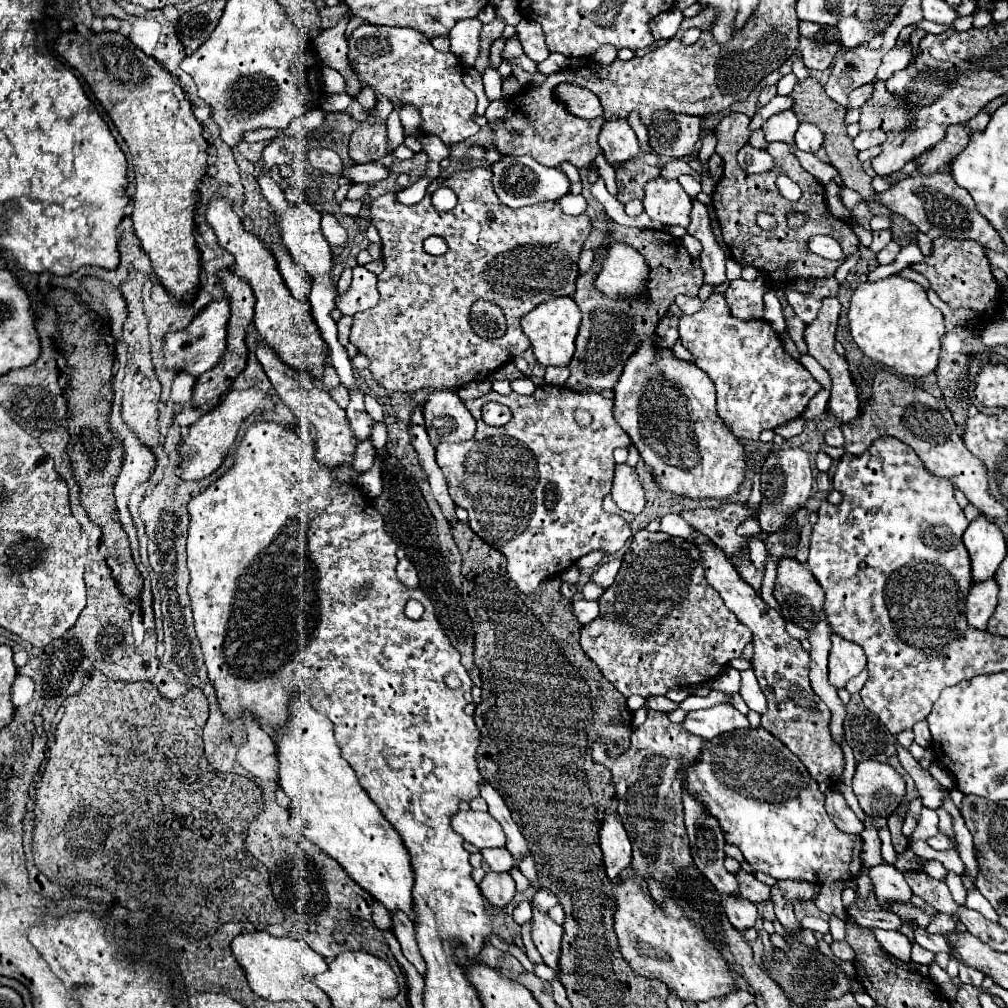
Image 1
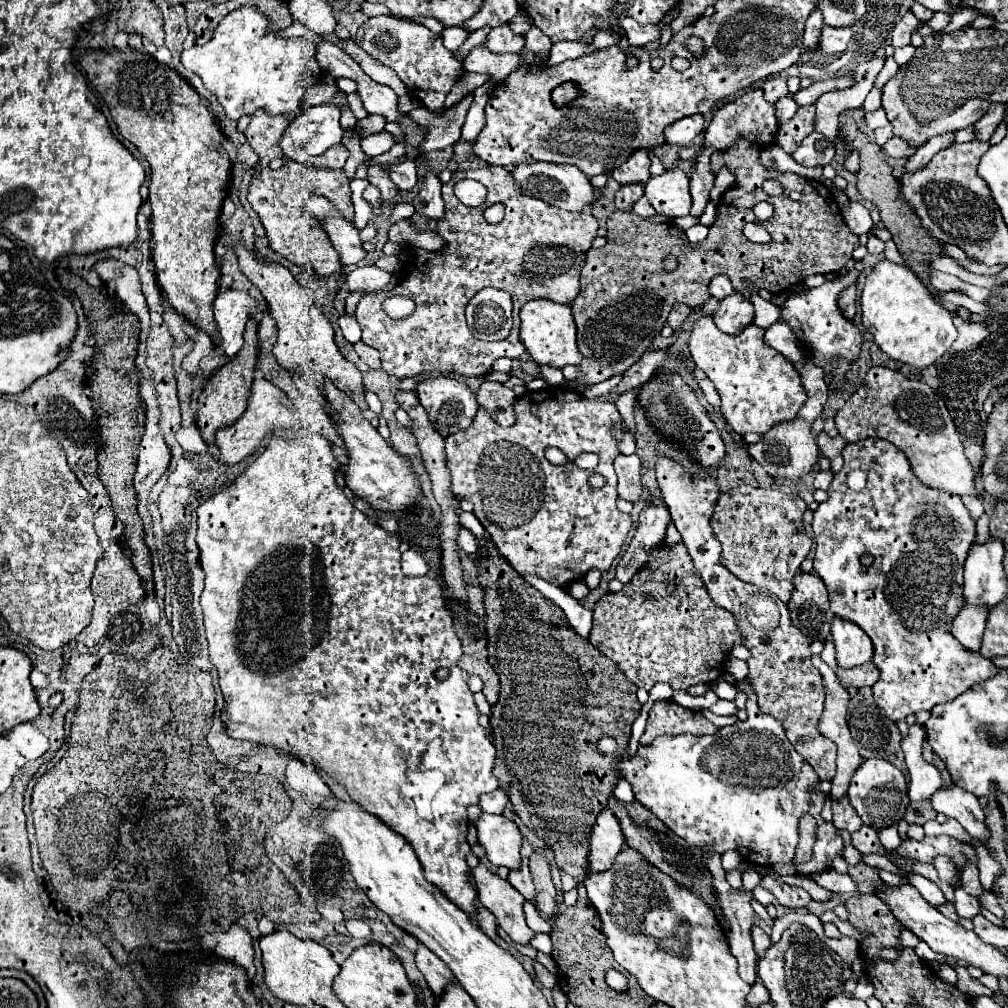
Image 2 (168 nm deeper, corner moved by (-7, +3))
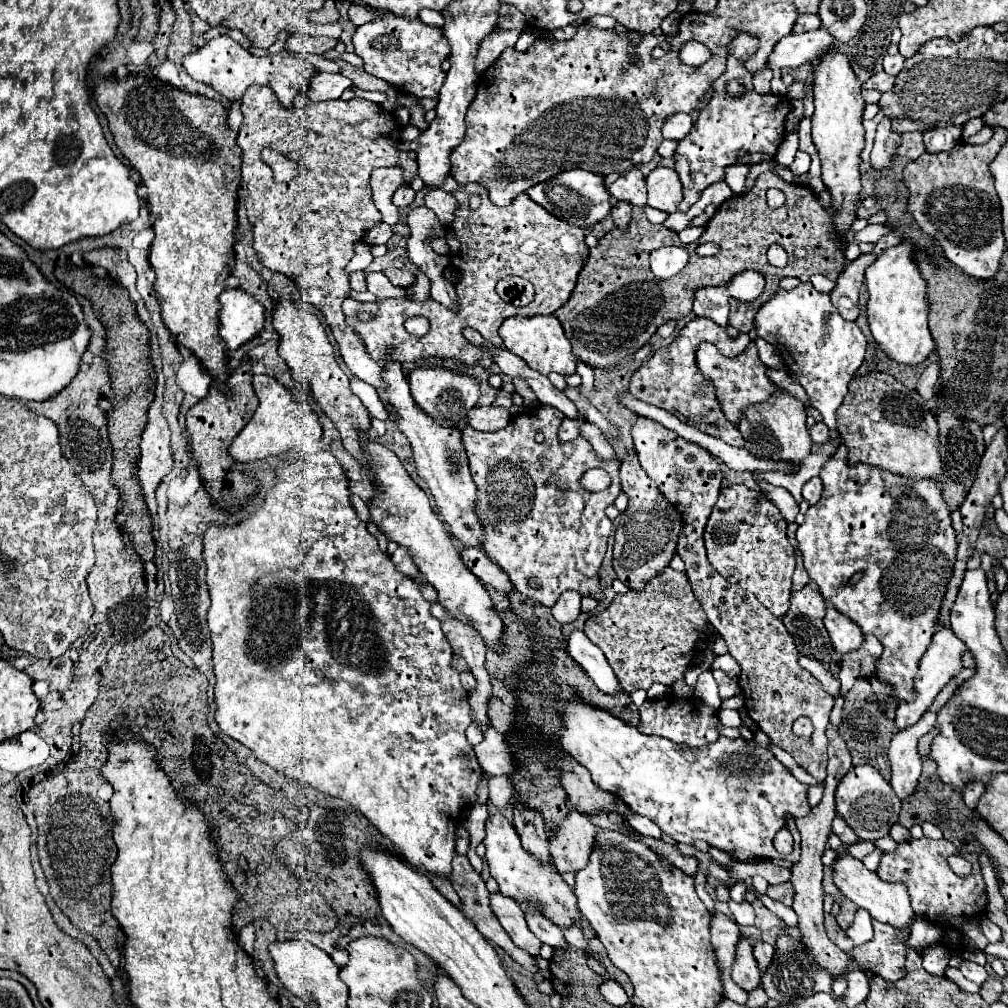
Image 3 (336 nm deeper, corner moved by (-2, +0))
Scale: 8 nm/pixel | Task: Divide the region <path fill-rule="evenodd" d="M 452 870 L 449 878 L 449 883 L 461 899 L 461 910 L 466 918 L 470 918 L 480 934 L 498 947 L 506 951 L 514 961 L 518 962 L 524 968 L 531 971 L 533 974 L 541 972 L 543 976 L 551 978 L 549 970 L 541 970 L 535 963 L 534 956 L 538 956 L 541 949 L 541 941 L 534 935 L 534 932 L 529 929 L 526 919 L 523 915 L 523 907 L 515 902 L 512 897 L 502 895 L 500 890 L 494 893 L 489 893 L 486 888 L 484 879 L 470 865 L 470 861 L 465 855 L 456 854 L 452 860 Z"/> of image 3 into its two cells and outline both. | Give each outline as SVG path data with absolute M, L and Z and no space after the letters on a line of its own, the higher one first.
M456 854L455 859L452 860L451 864L452 870L449 883L451 883L451 886L454 890L456 890L456 893L461 899L461 910L466 918L471 919L472 923L474 923L476 926L476 929L480 931L480 934L484 936L487 941L490 941L502 948L512 957L514 961L518 962L524 968L530 970L531 973L537 974L537 972L541 972L543 976L546 976L550 979L551 974L549 973L549 970L541 970L537 966L537 963L535 963L534 956L516 947L516 945L512 943L510 936L506 933L506 931L504 931L503 927L500 926L498 918L496 918L496 915L494 915L494 912L491 908L489 897L491 893L489 893L488 888L486 888L484 879L480 875L481 873L476 872L476 870L472 868L472 865L470 865L468 857L465 855Z
M500 890L491 893L489 897L492 911L498 918L500 926L510 936L512 943L530 955L538 956L542 943L529 929L523 915L523 907L519 906L512 897L502 895Z

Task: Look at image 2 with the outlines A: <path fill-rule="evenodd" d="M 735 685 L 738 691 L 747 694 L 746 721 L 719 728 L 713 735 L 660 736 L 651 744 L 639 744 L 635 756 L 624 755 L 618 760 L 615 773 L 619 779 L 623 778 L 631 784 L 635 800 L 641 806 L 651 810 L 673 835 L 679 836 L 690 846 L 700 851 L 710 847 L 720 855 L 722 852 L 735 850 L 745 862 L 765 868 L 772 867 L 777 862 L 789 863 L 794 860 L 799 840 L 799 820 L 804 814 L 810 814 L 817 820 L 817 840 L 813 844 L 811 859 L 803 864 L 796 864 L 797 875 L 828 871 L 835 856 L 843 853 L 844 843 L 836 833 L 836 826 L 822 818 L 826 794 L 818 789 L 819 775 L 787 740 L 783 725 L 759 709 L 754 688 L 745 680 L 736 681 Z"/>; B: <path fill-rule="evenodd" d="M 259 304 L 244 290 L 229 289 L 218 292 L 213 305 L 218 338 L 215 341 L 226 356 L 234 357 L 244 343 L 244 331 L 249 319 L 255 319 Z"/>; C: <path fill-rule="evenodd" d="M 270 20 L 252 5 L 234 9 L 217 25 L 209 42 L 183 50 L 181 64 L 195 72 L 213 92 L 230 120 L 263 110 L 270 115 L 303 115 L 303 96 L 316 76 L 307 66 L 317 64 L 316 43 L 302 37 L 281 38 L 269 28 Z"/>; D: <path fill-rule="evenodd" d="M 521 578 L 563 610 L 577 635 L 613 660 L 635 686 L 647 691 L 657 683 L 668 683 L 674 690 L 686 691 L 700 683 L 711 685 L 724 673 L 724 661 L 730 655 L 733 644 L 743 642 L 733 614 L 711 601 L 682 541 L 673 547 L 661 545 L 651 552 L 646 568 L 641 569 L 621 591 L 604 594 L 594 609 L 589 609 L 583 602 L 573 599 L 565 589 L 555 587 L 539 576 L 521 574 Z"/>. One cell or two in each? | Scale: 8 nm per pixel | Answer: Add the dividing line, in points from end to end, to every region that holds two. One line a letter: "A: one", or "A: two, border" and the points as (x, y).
A: one
B: one
C: one
D: two, border (592, 609), (591, 628), (588, 639)

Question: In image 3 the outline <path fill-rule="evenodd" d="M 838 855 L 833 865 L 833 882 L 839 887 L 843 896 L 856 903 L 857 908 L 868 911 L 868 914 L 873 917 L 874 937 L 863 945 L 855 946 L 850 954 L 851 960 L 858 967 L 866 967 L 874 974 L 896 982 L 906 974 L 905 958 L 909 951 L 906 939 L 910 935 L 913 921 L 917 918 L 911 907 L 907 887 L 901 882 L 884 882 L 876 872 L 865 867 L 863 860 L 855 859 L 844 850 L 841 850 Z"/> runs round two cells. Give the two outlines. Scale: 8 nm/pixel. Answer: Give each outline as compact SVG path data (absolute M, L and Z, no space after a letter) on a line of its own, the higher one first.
M841 850L838 855L838 859L833 865L833 882L839 887L843 896L856 903L857 908L868 911L873 920L885 923L885 925L895 929L911 930L912 923L917 918L917 915L912 910L910 896L905 883L884 882L876 872L865 867L863 860L855 859L844 850Z
M873 920L874 937L855 946L850 954L857 966L866 967L874 974L896 982L904 974L906 953L909 947L906 939L911 930L895 929L885 923Z

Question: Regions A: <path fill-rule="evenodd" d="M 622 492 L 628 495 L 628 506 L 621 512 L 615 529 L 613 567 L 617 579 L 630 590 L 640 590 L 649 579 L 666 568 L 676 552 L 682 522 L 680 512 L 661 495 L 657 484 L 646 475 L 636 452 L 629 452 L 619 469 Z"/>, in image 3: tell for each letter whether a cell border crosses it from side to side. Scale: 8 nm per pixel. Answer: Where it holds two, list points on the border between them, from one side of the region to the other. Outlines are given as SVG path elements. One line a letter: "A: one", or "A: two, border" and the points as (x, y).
A: one

